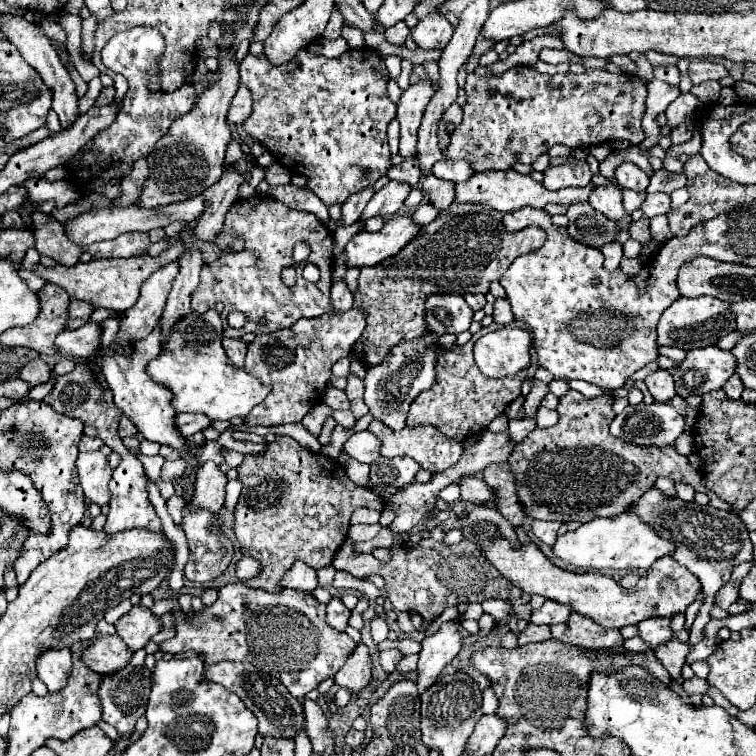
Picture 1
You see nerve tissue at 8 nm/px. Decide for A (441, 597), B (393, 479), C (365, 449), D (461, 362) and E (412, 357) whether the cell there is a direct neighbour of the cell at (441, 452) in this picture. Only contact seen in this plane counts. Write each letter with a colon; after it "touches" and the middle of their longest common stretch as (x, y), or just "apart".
A: apart
B: touches (403, 455)
C: touches (377, 437)
D: touches (437, 429)
E: touches (387, 425)

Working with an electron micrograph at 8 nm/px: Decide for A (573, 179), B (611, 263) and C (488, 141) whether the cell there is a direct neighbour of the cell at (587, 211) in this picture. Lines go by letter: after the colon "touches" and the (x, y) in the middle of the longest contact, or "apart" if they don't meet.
A: apart
B: touches (607, 243)
C: apart

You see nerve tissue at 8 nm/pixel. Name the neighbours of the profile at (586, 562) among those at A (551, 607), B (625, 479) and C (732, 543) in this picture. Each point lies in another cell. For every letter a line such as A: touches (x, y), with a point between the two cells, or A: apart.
A: apart
B: touches (605, 517)
C: touches (654, 529)

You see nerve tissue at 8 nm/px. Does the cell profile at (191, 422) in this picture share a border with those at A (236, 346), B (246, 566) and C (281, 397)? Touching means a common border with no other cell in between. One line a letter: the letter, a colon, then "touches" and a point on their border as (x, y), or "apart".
A: apart
B: apart
C: apart

